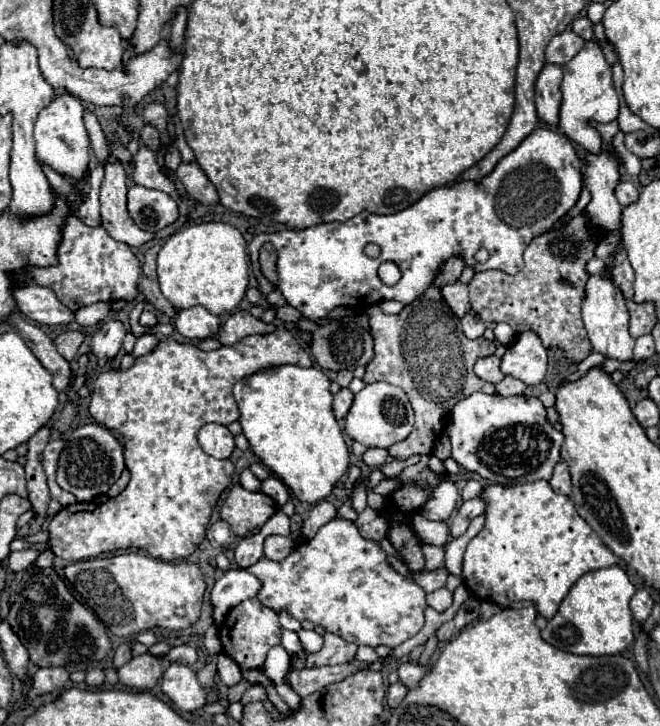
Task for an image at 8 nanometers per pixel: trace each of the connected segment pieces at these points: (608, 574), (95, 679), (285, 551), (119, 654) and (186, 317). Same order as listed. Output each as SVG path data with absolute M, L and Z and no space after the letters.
M613 565L599 571L589 571L577 579L567 597L561 601L553 619L541 631L541 637L557 649L575 655L617 655L633 641L633 613L629 601L637 587L629 581L623 567Z
M93 667L93 669L89 669L89 671L87 671L85 683L87 683L87 685L91 685L91 687L99 687L99 685L103 683L103 679L105 679L105 673L103 673L103 669L99 669L99 667Z
M271 535L265 539L265 557L271 561L281 561L293 551L293 539L291 537L281 537L281 535Z
M121 643L113 655L113 667L119 669L121 665L125 665L129 661L131 661L131 643Z
M197 305L197 307L189 307L177 313L175 329L191 341L203 341L219 333L221 319L217 315L211 315L205 307Z

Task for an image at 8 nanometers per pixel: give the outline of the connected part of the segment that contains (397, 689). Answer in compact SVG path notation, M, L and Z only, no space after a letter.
M403 683L389 685L389 689L387 689L387 705L391 709L395 709L405 699L405 695L407 695L407 687Z

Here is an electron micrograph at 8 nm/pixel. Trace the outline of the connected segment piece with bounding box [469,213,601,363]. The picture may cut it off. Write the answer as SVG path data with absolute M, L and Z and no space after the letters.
M581 213L577 217L567 219L561 227L551 229L549 233L543 233L535 237L527 249L525 249L525 265L517 275L505 275L501 271L483 271L475 273L475 277L469 283L469 297L471 297L471 309L483 319L483 321L495 321L495 323L507 323L517 333L521 331L537 331L537 335L543 339L545 347L559 347L563 355L571 363L581 363L591 353L591 343L587 339L587 331L583 327L581 319L581 305L585 299L585 283L589 279L589 273L585 265L595 255L595 247L601 239L601 227L591 225L587 213Z

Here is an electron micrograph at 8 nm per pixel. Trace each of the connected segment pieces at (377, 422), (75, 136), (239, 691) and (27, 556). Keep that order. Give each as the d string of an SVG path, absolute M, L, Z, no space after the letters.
M369 383L353 399L353 405L345 419L345 431L353 441L367 447L391 447L403 441L413 429L413 409L409 407L409 397L391 383Z
M69 93L57 95L49 107L45 107L35 123L35 141L37 141L37 157L53 171L81 181L87 177L91 151L89 151L89 135L83 125L83 105Z
M241 679L237 685L233 685L233 687L229 687L227 689L227 699L229 699L229 703L235 703L235 701L241 701L241 697L243 697L243 693L249 689L249 687L253 687L255 683L249 683L249 681L245 681L245 679Z
M23 549L23 551L11 551L9 553L9 569L13 573L27 569L31 563L35 563L35 559L39 557L37 549Z

